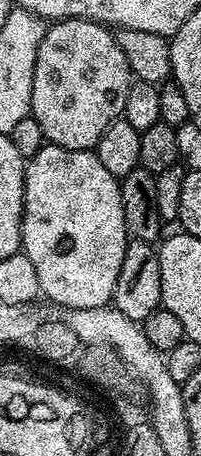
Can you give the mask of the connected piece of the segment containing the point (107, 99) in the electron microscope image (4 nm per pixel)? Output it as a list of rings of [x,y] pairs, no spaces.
[[[60,19],[47,26],[44,41],[40,41],[40,49],[36,53],[30,114],[40,125],[47,144],[73,151],[88,151],[97,148],[100,137],[104,137],[112,121],[122,118],[131,82],[128,60],[109,26],[93,19]]]

